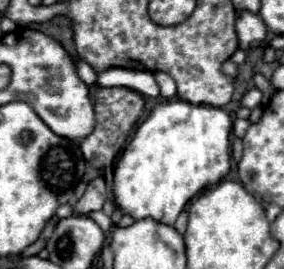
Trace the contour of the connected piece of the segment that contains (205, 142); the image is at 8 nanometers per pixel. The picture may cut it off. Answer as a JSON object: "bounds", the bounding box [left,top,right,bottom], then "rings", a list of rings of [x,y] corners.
{"bounds":[116,99,232,225],"rings":[[[180,99],[158,103],[150,117],[136,129],[116,165],[116,205],[134,219],[152,217],[154,221],[174,225],[194,195],[228,175],[230,133],[232,119],[220,107],[192,105]]]}

